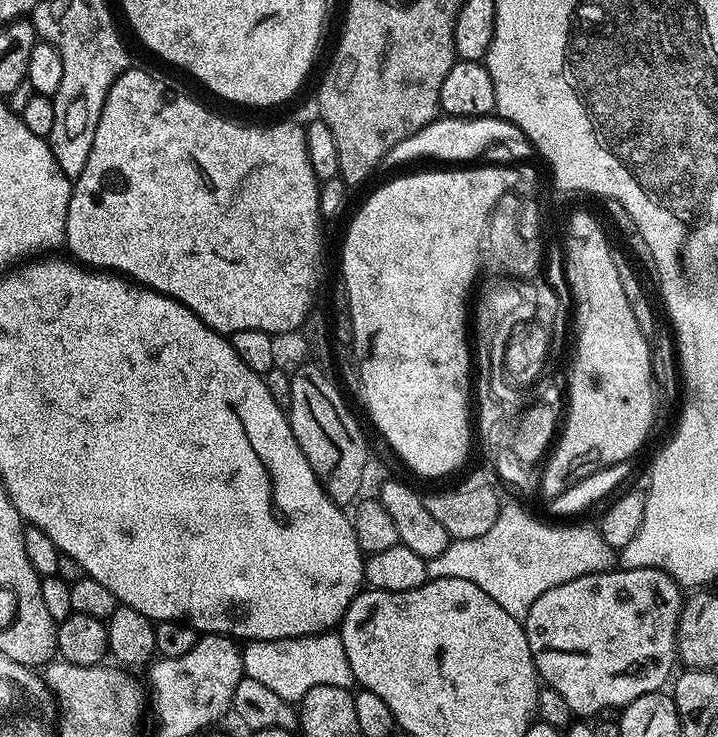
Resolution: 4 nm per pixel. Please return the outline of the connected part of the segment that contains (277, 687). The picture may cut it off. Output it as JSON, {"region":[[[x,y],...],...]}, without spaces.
{"region":[[[335,631],[285,640],[249,640],[243,645],[240,657],[245,676],[264,683],[274,694],[293,702],[299,702],[306,690],[314,690],[314,686],[351,689],[354,684],[346,650]]]}

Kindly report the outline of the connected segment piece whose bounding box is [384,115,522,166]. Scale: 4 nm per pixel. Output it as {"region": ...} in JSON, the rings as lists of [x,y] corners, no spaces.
{"region":[[[495,115],[475,118],[437,118],[426,125],[418,134],[398,142],[394,150],[386,154],[384,164],[408,164],[411,160],[456,160],[452,162],[472,162],[491,144],[521,143],[522,133],[510,122],[501,120]]]}

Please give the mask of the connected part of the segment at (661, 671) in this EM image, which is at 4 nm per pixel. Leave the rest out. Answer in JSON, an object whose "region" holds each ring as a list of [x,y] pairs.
{"region":[[[624,568],[586,574],[546,590],[522,621],[537,677],[562,696],[576,718],[596,718],[606,706],[623,708],[642,694],[661,691],[677,663],[676,626],[682,603],[681,585],[657,568]]]}

